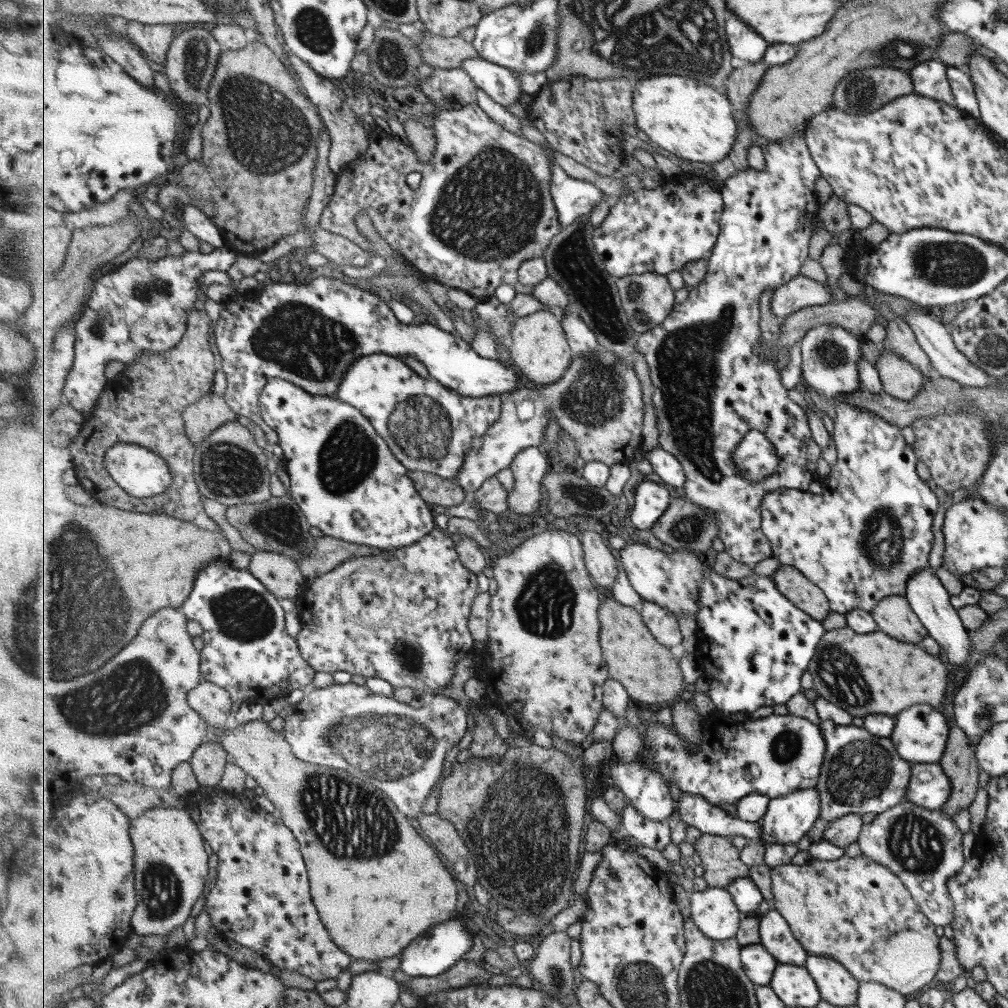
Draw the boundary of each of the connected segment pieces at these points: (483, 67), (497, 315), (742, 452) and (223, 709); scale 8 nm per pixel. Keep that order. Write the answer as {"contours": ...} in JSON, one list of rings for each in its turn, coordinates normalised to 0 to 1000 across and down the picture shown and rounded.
{"contours":[[[[467,58],[460,62],[461,68],[474,87],[479,88],[491,101],[507,105],[515,100],[519,93],[517,78],[509,68],[495,65],[479,58]]],[[[489,295],[485,298],[476,298],[471,309],[483,321],[491,335],[493,335],[493,358],[497,361],[507,361],[507,333],[511,316],[506,302],[497,302]]],[[[755,428],[741,430],[738,438],[731,442],[727,457],[731,466],[737,467],[743,477],[757,477],[773,463],[771,444]]],[[[200,675],[187,690],[187,696],[207,719],[217,722],[229,708],[231,694],[227,686],[215,678]]]]}

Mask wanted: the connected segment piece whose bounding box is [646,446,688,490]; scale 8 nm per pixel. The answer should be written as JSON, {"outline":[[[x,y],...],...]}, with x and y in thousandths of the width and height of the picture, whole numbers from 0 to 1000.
{"outline":[[[655,442],[648,444],[641,451],[650,470],[654,472],[658,480],[673,486],[678,485],[683,474],[678,459],[671,451],[658,446]]]}

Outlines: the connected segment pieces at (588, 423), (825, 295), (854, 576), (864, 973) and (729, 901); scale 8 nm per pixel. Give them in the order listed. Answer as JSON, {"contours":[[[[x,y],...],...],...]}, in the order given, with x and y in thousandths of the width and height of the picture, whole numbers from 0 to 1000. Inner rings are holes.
{"contours":[[[[597,342],[588,353],[569,353],[561,374],[539,385],[516,385],[499,393],[497,415],[479,433],[481,441],[474,448],[461,450],[461,462],[453,478],[467,491],[480,478],[505,464],[513,450],[536,442],[547,413],[556,427],[561,426],[574,439],[574,452],[580,458],[599,458],[604,462],[628,457],[638,438],[638,385],[625,360],[613,357]]],[[[791,274],[768,288],[766,297],[767,312],[777,319],[781,313],[801,304],[813,304],[828,301],[828,294],[821,286],[814,284],[813,280],[799,274]]],[[[836,390],[830,391],[830,395],[826,395],[826,404],[828,415],[826,417],[826,428],[823,436],[828,440],[829,458],[823,462],[823,467],[818,474],[813,474],[810,481],[810,486],[795,488],[787,484],[775,484],[763,487],[756,499],[756,525],[759,531],[765,537],[767,543],[767,553],[773,556],[774,561],[788,562],[799,570],[799,573],[806,575],[816,586],[818,592],[822,594],[822,601],[826,607],[834,609],[842,608],[846,604],[852,604],[858,607],[864,607],[866,601],[880,591],[896,592],[898,589],[898,578],[902,574],[902,570],[910,564],[920,563],[920,553],[924,540],[926,540],[926,530],[924,529],[924,516],[931,502],[930,494],[922,482],[908,469],[907,448],[905,444],[898,439],[894,433],[893,425],[880,421],[878,417],[874,417],[874,413],[870,415],[864,409],[854,407],[848,400],[840,399],[840,395]]],[[[836,848],[824,854],[804,851],[796,858],[785,856],[766,860],[765,884],[767,901],[782,912],[787,927],[794,932],[795,938],[803,942],[803,947],[829,951],[846,962],[846,970],[850,973],[871,974],[896,989],[906,987],[920,976],[927,976],[933,954],[927,917],[913,905],[898,879],[878,859],[858,848]]],[[[702,880],[688,887],[686,909],[699,928],[712,934],[731,929],[738,911],[720,880]]]]}

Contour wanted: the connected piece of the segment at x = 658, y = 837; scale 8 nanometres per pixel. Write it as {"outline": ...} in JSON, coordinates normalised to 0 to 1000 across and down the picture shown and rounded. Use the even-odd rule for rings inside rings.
{"outline":[[[622,792],[620,799],[619,816],[621,819],[621,829],[626,829],[634,833],[638,838],[650,844],[660,844],[666,836],[666,821],[662,815],[650,815],[638,810]]]}

